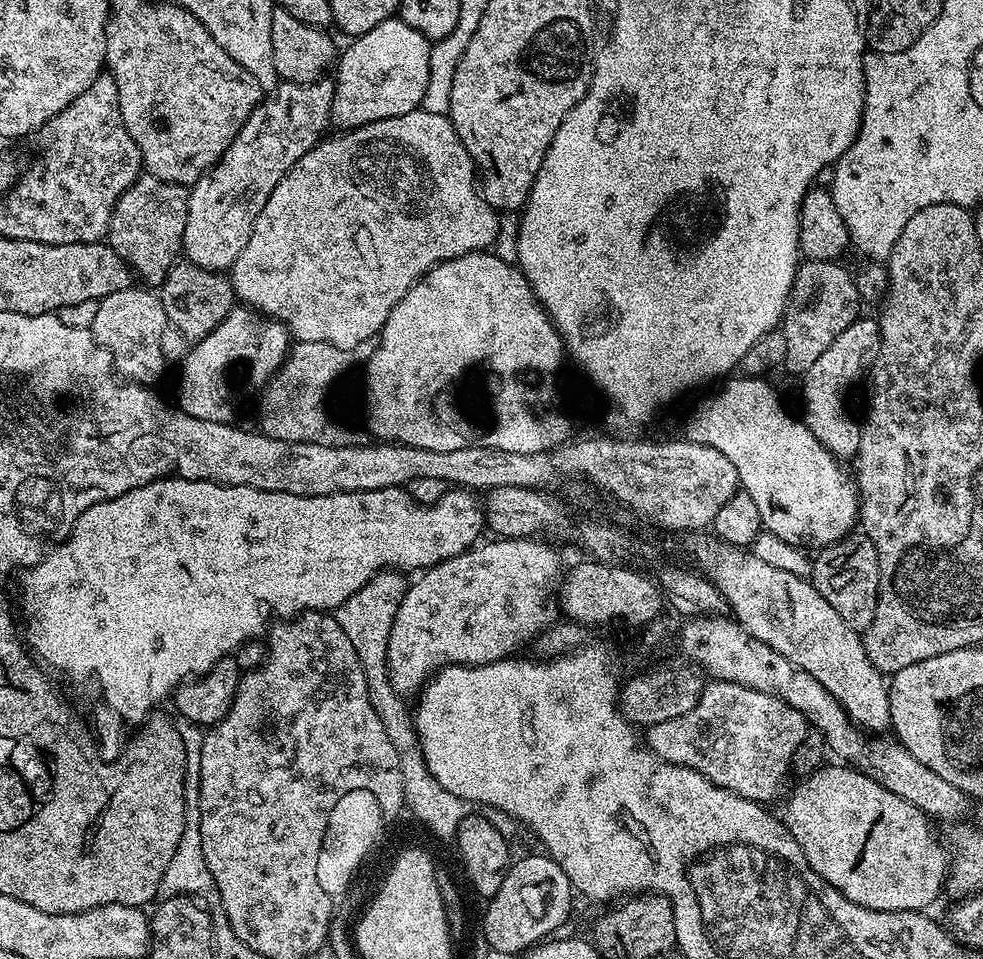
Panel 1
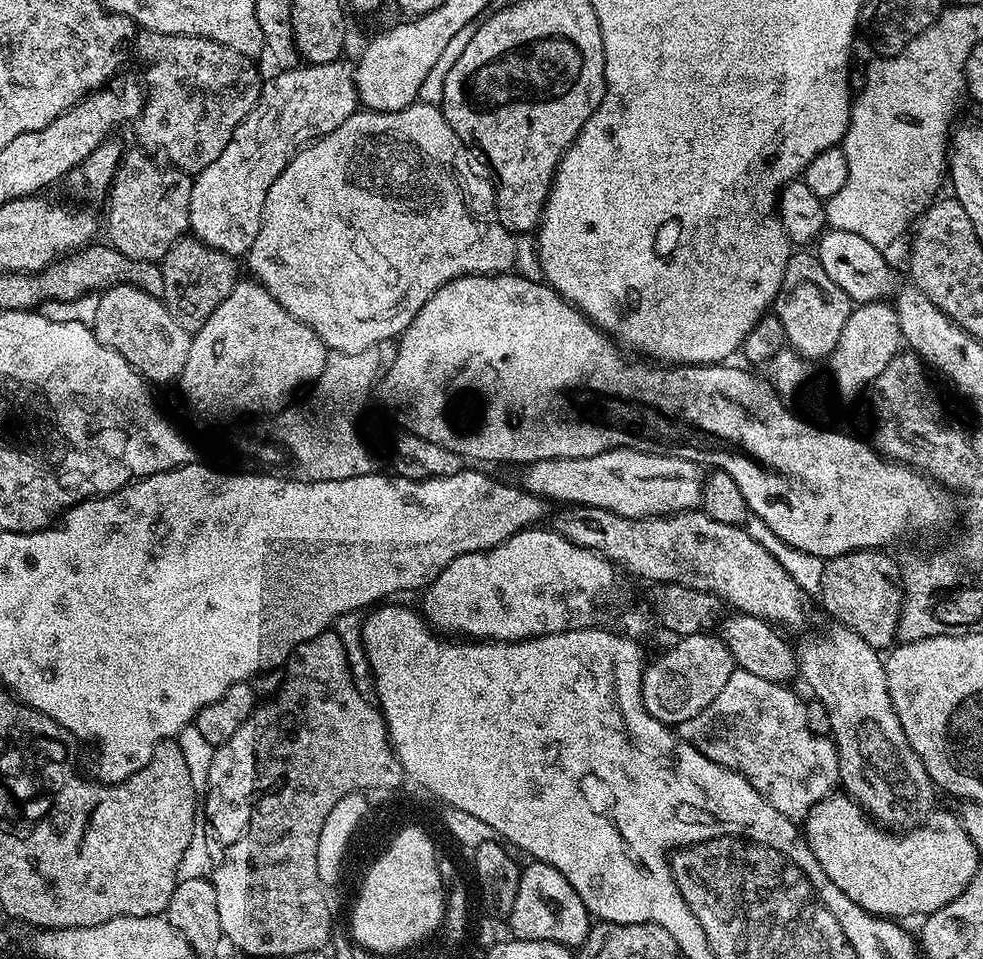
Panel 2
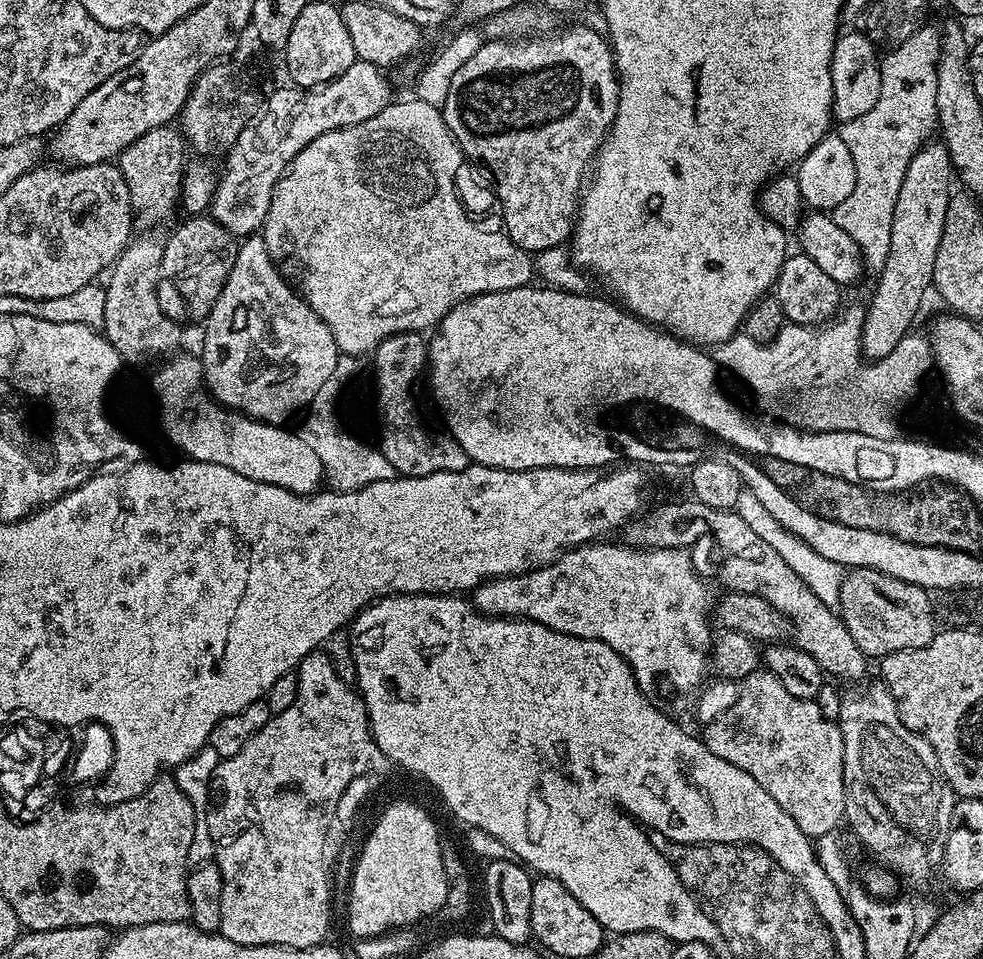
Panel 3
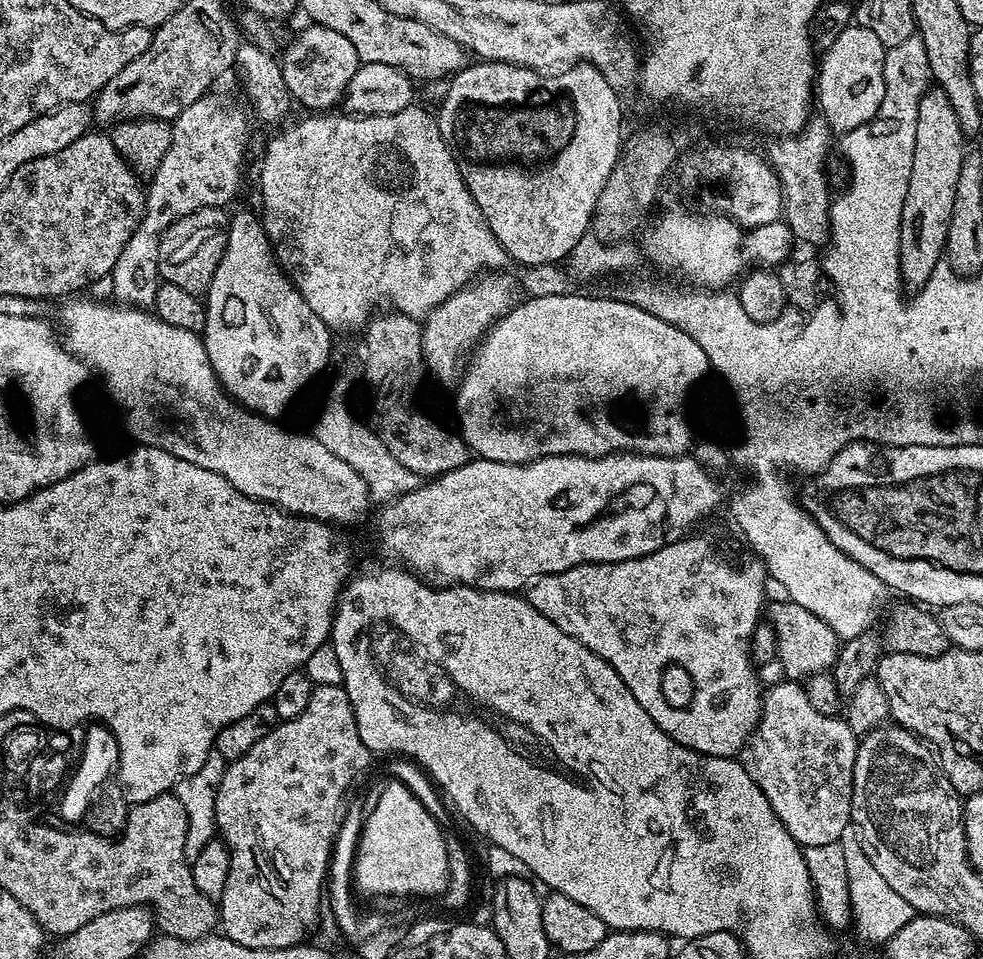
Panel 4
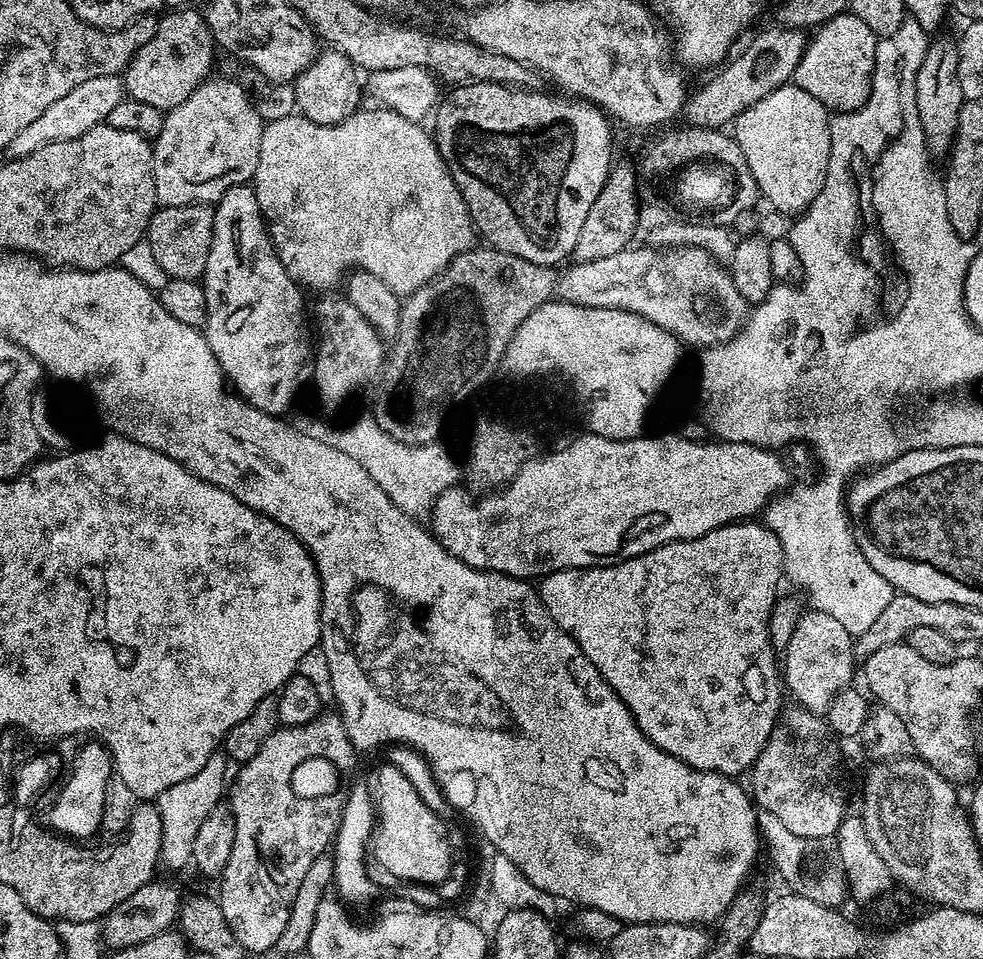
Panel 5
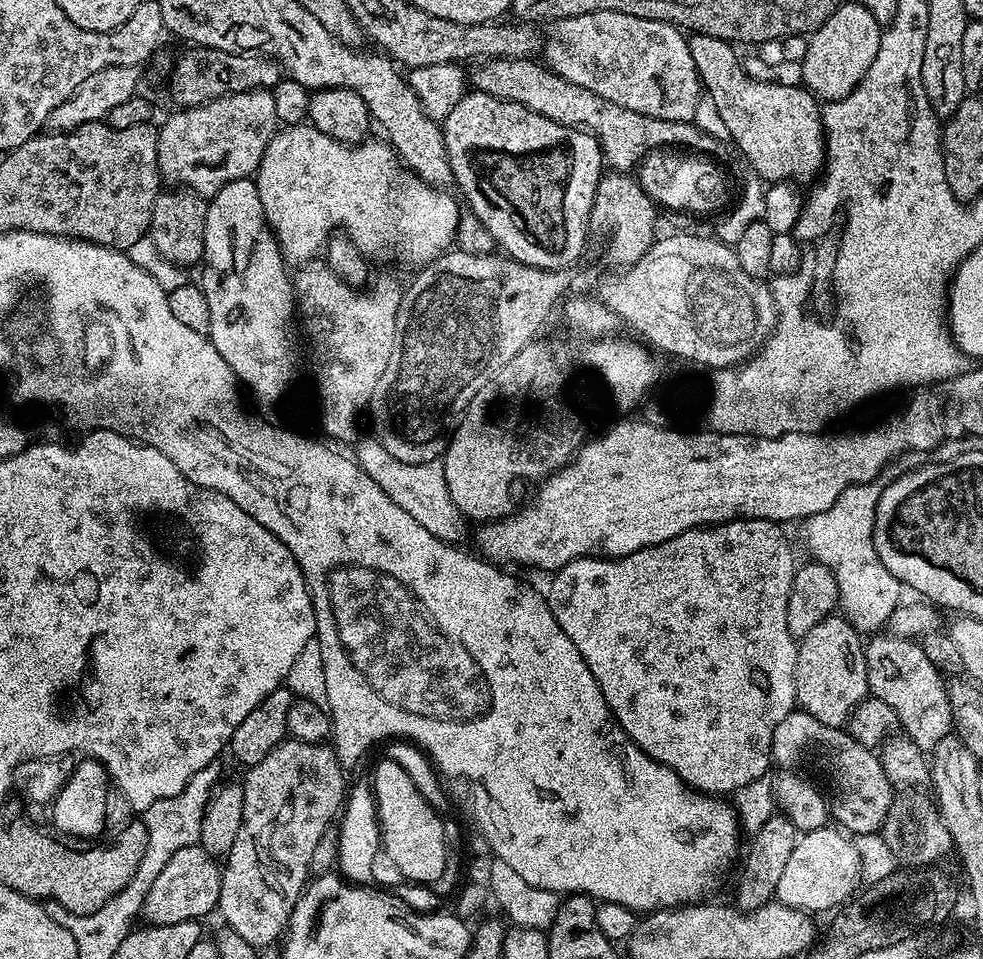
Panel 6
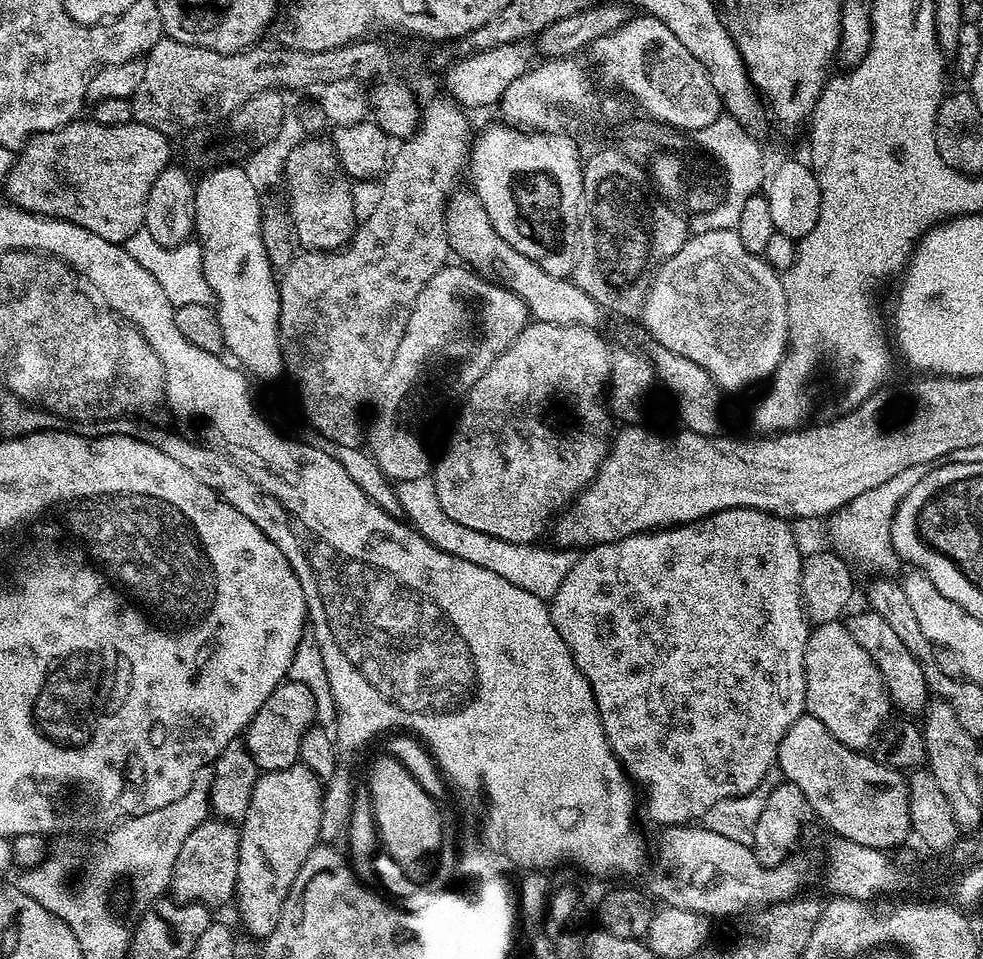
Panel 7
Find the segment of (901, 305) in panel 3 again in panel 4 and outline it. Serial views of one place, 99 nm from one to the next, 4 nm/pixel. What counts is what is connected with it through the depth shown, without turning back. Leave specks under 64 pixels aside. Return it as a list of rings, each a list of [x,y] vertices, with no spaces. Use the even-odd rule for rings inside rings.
[[[935,86],[918,102],[918,126],[914,126],[914,162],[902,206],[900,223],[900,274],[905,285],[920,288],[942,264],[948,247],[950,218],[954,214],[954,190],[966,155],[966,137],[950,106],[950,98]]]

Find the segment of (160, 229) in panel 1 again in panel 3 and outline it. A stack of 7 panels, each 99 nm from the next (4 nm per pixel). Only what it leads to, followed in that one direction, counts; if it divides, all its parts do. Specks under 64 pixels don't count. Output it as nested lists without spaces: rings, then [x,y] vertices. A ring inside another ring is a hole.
[[[165,126],[146,130],[142,138],[130,142],[119,154],[118,167],[126,186],[130,190],[132,219],[141,229],[152,230],[159,220],[164,220],[180,204],[180,187],[184,181],[186,167],[186,141],[175,127]]]

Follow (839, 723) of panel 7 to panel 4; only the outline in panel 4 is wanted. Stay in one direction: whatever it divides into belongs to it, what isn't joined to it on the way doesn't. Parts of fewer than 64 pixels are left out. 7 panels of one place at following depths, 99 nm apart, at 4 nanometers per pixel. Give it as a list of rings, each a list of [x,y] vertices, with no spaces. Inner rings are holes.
[[[779,599],[767,605],[766,620],[778,638],[776,660],[784,667],[783,675],[793,682],[800,682],[819,672],[828,672],[840,653],[841,640],[822,618],[818,618],[818,614],[810,614],[810,610],[798,606],[793,600]]]

